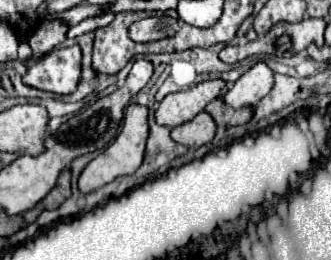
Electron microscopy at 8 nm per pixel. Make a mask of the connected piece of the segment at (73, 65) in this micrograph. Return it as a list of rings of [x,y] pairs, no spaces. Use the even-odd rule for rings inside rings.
[[[78,45],[54,49],[30,65],[22,81],[24,85],[56,95],[74,93],[80,81],[80,61],[82,51]]]

